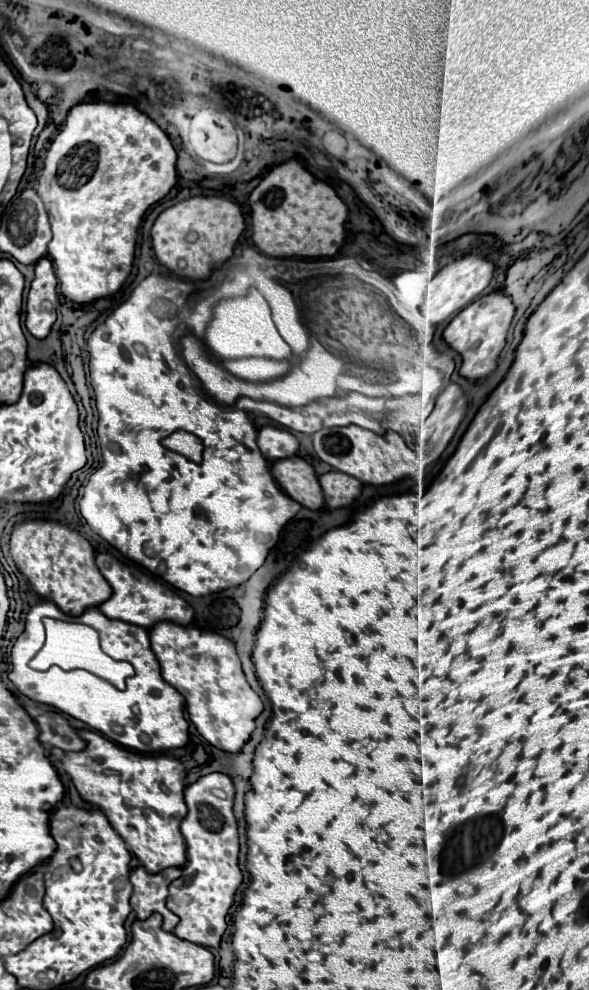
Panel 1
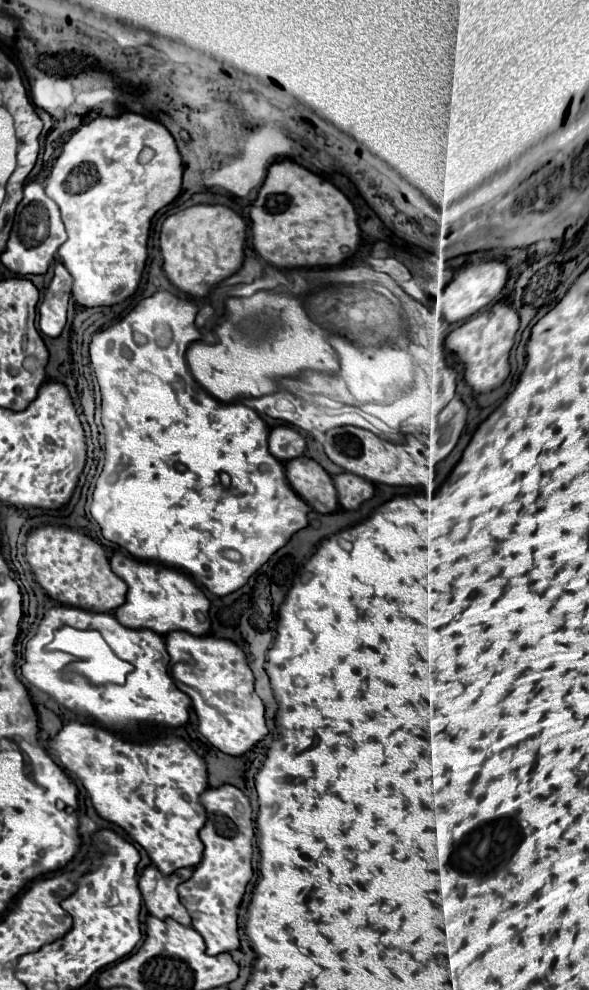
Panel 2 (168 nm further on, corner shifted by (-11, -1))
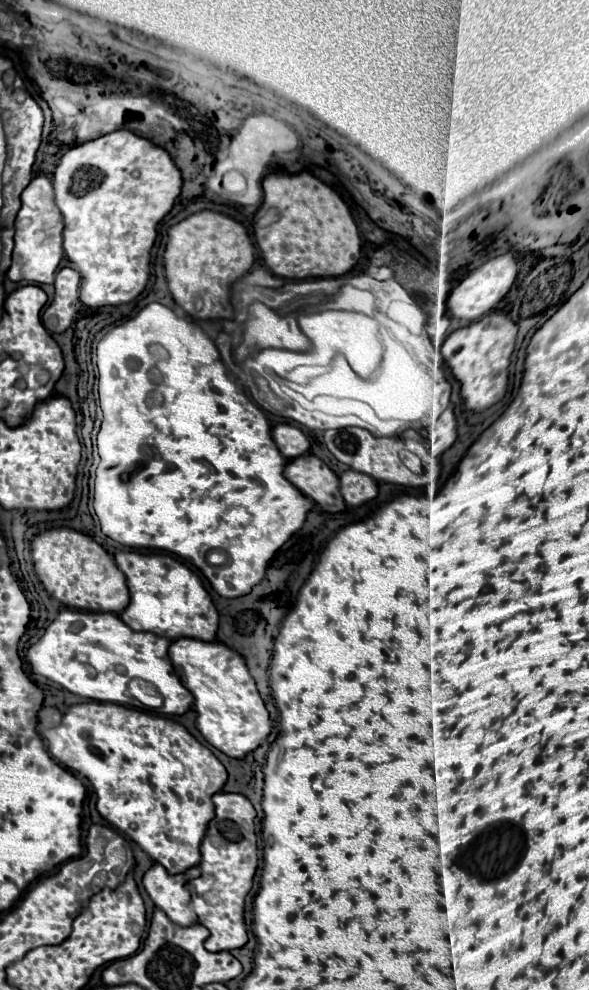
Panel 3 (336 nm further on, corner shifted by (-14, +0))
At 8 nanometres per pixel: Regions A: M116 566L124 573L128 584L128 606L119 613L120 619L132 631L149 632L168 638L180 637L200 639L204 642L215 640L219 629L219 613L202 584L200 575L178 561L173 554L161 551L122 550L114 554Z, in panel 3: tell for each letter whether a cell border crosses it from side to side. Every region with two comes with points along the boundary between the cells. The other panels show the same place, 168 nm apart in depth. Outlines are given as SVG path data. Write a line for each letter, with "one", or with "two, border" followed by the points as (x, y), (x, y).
A: one

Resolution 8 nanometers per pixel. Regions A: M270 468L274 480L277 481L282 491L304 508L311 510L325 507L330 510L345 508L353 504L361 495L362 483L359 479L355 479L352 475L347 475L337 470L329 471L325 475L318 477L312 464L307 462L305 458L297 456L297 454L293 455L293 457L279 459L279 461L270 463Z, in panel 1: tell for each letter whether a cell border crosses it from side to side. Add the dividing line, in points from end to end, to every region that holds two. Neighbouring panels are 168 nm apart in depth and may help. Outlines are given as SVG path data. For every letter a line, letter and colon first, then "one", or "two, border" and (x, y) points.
A: two, border (319, 477), (318, 481), (326, 506)

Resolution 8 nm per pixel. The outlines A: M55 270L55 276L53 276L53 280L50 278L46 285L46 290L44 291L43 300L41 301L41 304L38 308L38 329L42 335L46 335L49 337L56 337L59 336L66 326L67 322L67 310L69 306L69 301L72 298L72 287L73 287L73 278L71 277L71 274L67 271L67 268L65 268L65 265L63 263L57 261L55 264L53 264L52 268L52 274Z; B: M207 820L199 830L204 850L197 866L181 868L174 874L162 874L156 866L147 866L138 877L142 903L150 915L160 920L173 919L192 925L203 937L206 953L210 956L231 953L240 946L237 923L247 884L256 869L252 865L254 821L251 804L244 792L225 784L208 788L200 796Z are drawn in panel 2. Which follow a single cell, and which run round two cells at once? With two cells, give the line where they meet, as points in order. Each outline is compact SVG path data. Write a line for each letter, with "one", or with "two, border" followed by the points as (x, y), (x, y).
A: one
B: two, border (193, 868), (190, 877), (176, 888), (178, 898), (187, 910), (192, 924)

